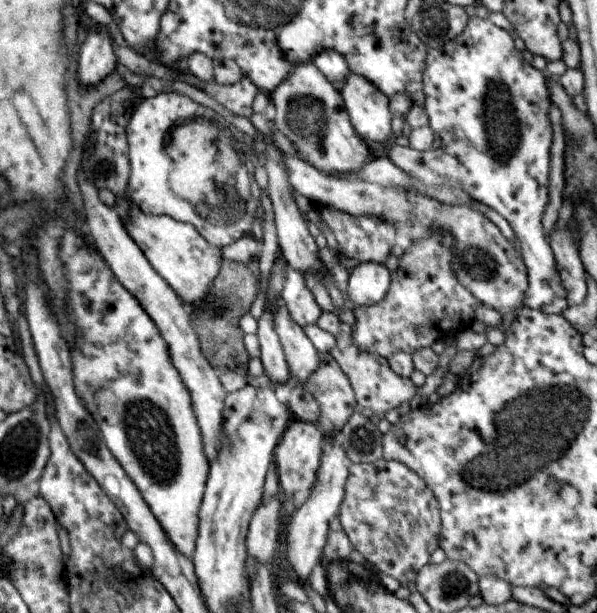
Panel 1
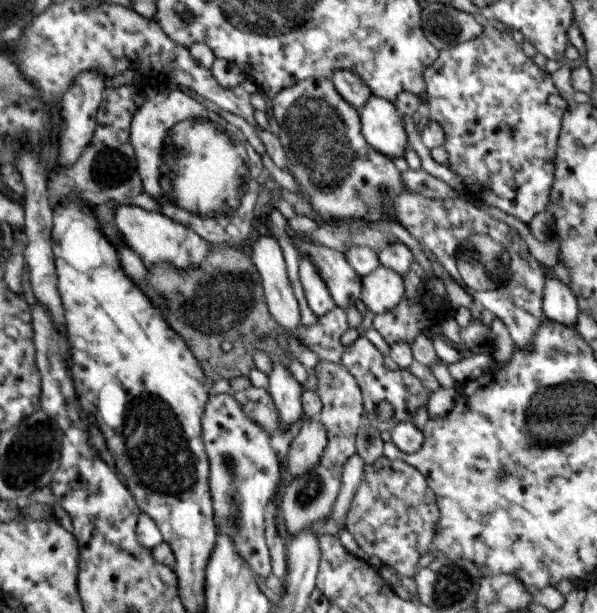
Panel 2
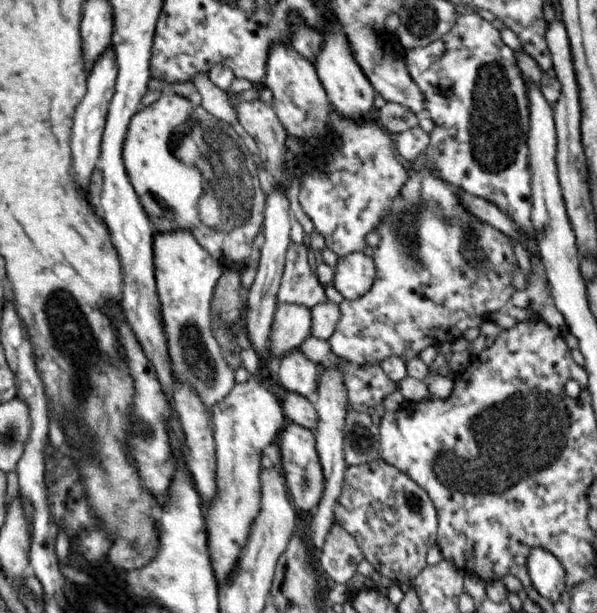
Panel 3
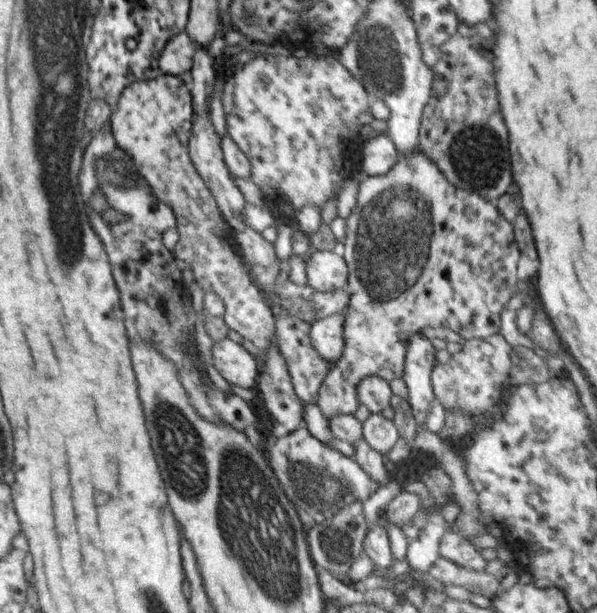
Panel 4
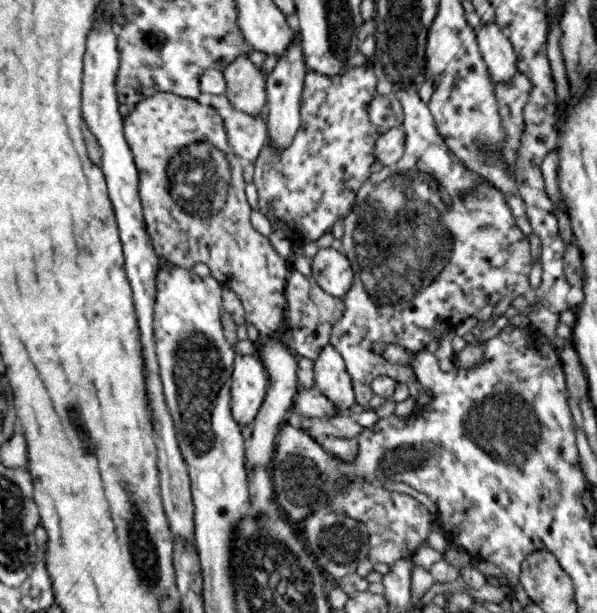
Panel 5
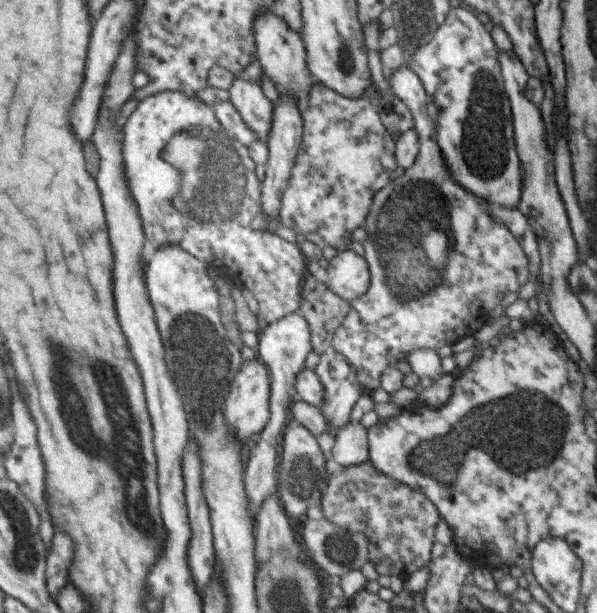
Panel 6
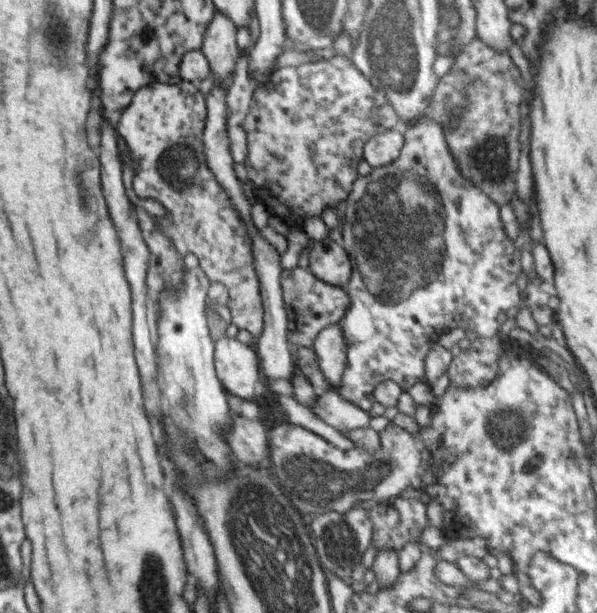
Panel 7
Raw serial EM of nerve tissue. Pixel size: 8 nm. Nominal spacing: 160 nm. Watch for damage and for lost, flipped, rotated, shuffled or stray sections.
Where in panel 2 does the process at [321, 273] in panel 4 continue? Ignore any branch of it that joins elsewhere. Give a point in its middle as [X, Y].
[383, 289]

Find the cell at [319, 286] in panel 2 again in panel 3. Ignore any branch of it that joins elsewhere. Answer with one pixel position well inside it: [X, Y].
[291, 326]

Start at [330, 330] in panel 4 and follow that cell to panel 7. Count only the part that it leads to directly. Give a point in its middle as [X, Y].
[331, 347]

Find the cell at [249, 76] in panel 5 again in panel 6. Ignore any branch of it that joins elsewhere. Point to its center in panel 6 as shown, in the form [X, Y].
[246, 96]

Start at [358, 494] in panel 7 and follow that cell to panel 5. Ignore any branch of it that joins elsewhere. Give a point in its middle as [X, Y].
[506, 471]

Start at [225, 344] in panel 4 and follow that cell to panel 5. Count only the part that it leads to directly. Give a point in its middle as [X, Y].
[249, 389]

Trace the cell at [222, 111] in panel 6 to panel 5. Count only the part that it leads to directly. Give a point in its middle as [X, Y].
[248, 135]

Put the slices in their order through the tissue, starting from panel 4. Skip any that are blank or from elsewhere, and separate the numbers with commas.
4, 7, 5, 6, 3, 1, 2

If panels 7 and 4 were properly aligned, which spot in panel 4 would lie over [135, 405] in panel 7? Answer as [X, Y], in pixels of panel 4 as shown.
[136, 405]

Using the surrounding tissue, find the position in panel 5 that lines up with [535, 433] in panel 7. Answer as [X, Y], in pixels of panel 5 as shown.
[524, 431]

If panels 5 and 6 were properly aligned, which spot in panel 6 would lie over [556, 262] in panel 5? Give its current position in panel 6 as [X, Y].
[550, 269]

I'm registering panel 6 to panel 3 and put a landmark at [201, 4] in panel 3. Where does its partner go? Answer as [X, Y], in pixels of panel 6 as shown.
[205, 5]

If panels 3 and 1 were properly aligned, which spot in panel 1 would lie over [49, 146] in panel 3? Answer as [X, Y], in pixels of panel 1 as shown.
[48, 140]

